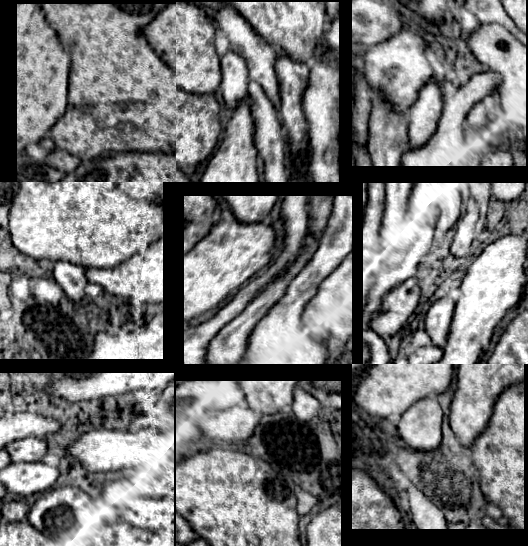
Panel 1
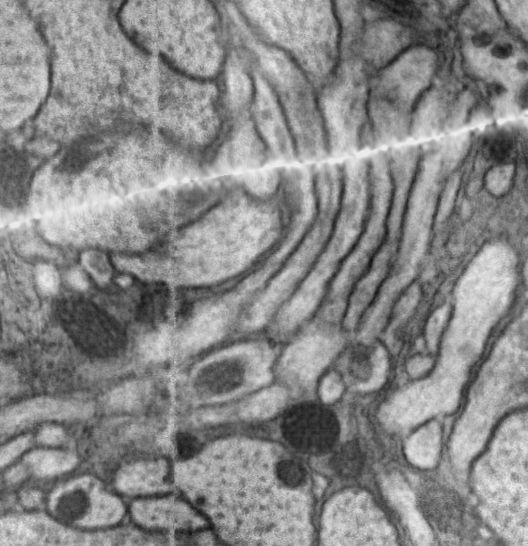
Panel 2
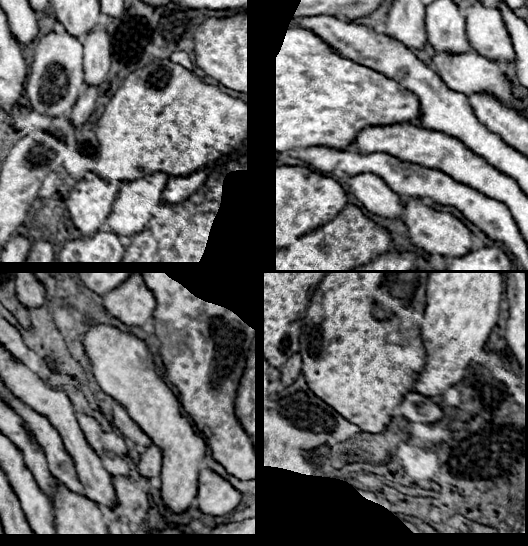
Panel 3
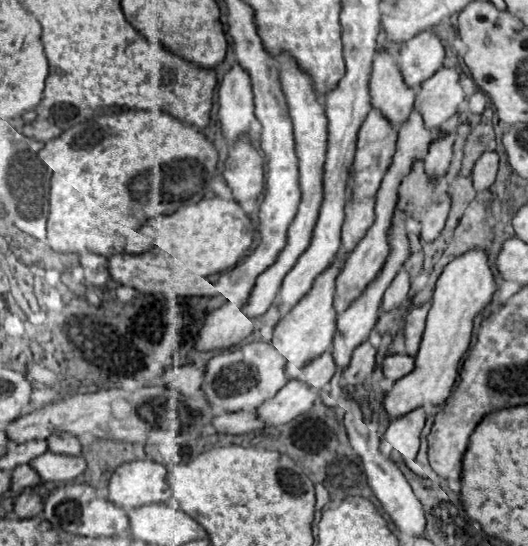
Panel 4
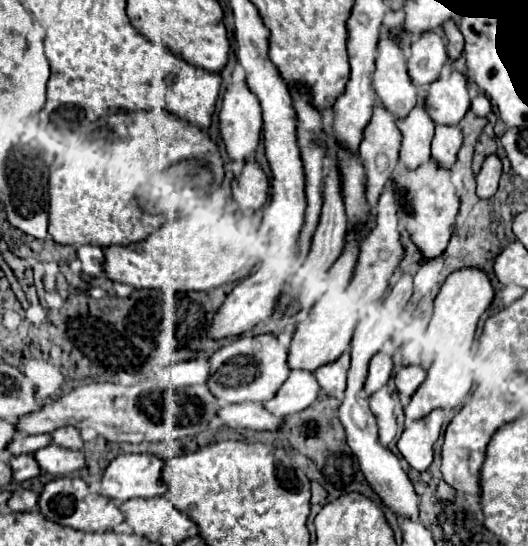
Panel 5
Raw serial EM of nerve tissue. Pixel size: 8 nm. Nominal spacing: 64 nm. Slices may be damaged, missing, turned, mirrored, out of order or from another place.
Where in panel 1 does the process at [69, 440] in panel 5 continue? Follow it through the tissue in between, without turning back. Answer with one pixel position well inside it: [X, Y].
[25, 450]

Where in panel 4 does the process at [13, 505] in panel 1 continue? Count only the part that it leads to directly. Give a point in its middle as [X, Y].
[26, 506]

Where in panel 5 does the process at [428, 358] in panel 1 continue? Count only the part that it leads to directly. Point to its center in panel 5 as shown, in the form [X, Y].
[408, 380]

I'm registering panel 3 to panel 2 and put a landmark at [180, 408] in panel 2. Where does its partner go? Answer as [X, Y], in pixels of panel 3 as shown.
[57, 136]

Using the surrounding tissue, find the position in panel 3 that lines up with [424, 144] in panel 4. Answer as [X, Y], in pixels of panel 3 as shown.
[520, 62]

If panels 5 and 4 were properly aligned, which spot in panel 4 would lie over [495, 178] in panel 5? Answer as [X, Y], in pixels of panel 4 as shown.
[492, 173]

